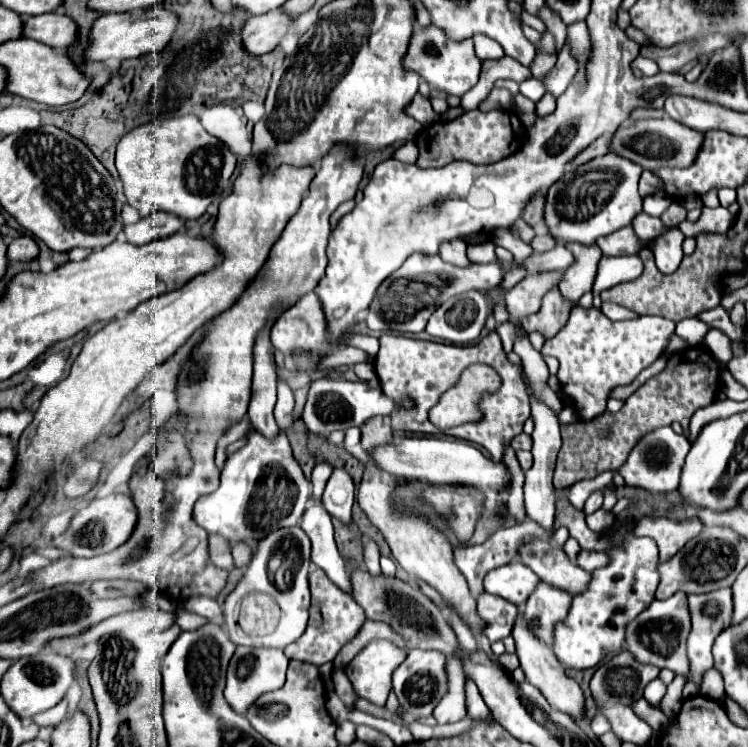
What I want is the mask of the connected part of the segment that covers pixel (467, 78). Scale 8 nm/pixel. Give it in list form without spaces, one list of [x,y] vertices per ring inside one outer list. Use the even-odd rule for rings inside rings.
[[[434,25],[418,29],[412,35],[404,65],[406,69],[422,75],[430,83],[430,87],[436,87],[440,91],[446,91],[448,95],[458,97],[462,97],[468,89],[472,89],[480,75],[480,59],[474,53],[472,39],[464,39],[460,43],[448,41],[448,37],[444,37],[444,33],[440,33],[440,29],[436,29]]]

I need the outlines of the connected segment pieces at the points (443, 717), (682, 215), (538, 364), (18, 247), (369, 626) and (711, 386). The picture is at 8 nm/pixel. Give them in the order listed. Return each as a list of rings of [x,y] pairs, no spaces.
[[[448,657],[448,681],[450,681],[450,691],[434,707],[434,713],[432,713],[438,725],[456,723],[466,717],[466,705],[464,705],[464,681],[466,679],[464,679],[464,671],[462,671],[458,657]]]
[[[672,203],[672,205],[666,209],[666,213],[662,215],[662,221],[664,221],[668,227],[672,227],[672,225],[682,223],[686,217],[686,209],[682,205],[678,205],[678,203]]]
[[[516,339],[514,351],[520,353],[520,357],[522,357],[522,367],[524,367],[524,373],[528,375],[530,385],[532,387],[546,387],[548,367],[546,367],[542,355],[532,349],[530,341],[528,339]]]
[[[18,237],[8,247],[10,261],[32,261],[38,257],[38,245],[32,237]]]
[[[366,621],[364,625],[362,625],[362,629],[360,629],[360,633],[348,643],[348,645],[344,645],[342,647],[342,651],[338,653],[338,659],[334,661],[334,669],[344,669],[350,661],[352,661],[352,657],[360,651],[360,649],[364,649],[372,639],[388,639],[390,643],[394,643],[398,649],[404,649],[404,651],[408,651],[406,649],[406,643],[404,641],[398,641],[398,637],[402,637],[400,633],[396,635],[394,631],[390,631],[390,627],[386,625],[386,623],[382,623],[382,621]]]
[[[704,346],[684,349],[668,359],[664,371],[648,379],[646,385],[632,393],[616,415],[598,415],[590,423],[562,425],[562,449],[556,461],[554,487],[570,487],[582,479],[594,479],[602,471],[620,469],[634,445],[646,433],[658,427],[672,425],[674,421],[678,421],[684,431],[688,431],[688,423],[694,411],[716,401],[716,395],[720,391],[722,369],[724,365]]]

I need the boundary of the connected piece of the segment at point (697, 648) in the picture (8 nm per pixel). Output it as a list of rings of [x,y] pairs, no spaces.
[[[718,589],[704,595],[688,595],[690,603],[690,617],[692,617],[692,633],[688,637],[688,659],[690,659],[690,677],[700,683],[706,669],[710,669],[712,663],[712,643],[718,637],[722,629],[730,625],[732,619],[732,589]]]

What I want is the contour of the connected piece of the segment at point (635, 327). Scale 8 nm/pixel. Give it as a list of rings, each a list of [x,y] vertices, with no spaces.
[[[576,305],[570,319],[556,337],[546,339],[542,355],[552,355],[560,361],[558,379],[568,397],[572,397],[576,411],[582,421],[604,413],[606,391],[616,385],[626,385],[626,363],[642,363],[642,347],[666,347],[670,335],[674,333],[674,323],[664,317],[638,317],[625,321],[610,321],[602,311],[590,307],[582,309]]]

